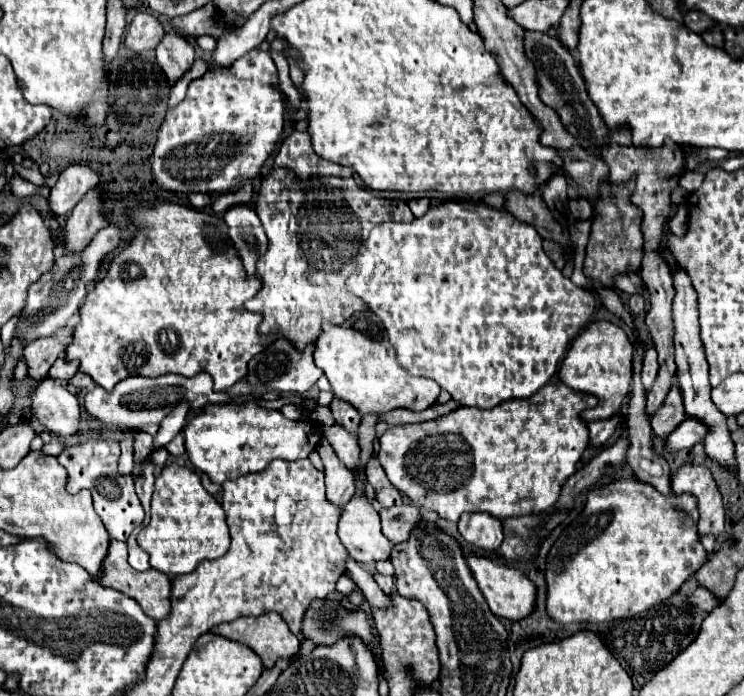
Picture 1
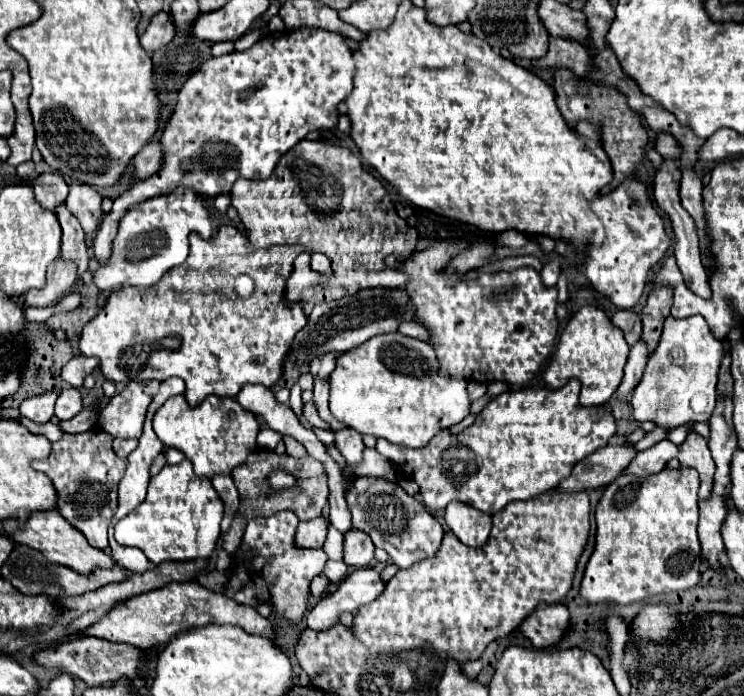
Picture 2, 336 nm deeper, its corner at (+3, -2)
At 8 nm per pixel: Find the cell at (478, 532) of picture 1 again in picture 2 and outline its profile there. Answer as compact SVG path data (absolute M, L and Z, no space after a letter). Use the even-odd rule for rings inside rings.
M451 501L445 509L445 521L449 529L469 547L483 547L491 531L491 515L477 511L461 501Z

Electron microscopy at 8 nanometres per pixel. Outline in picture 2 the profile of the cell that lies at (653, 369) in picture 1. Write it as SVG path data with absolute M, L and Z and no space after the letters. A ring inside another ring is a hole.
M659 285L647 297L647 303L641 311L641 321L643 321L643 335L641 337L647 341L649 353L653 351L653 347L657 347L657 339L661 337L663 321L669 315L671 305L673 305L673 287Z

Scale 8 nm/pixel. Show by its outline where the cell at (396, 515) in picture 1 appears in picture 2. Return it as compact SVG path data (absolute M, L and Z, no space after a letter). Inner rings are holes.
M351 529L345 533L345 545L343 545L343 563L349 567L367 567L373 561L373 543L369 535L363 531Z

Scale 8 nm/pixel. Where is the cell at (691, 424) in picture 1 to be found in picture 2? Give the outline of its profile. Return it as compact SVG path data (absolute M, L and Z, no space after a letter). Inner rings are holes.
M663 439L657 445L653 445L647 451L641 451L635 455L635 459L629 463L627 473L633 473L637 477L649 477L667 467L667 461L677 455L677 445Z

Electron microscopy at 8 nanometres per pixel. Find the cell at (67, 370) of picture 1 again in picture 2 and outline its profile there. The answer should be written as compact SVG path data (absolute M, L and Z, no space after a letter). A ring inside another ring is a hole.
M73 357L65 367L61 377L71 385L71 387L83 387L83 379L93 373L99 367L99 359L97 357Z

